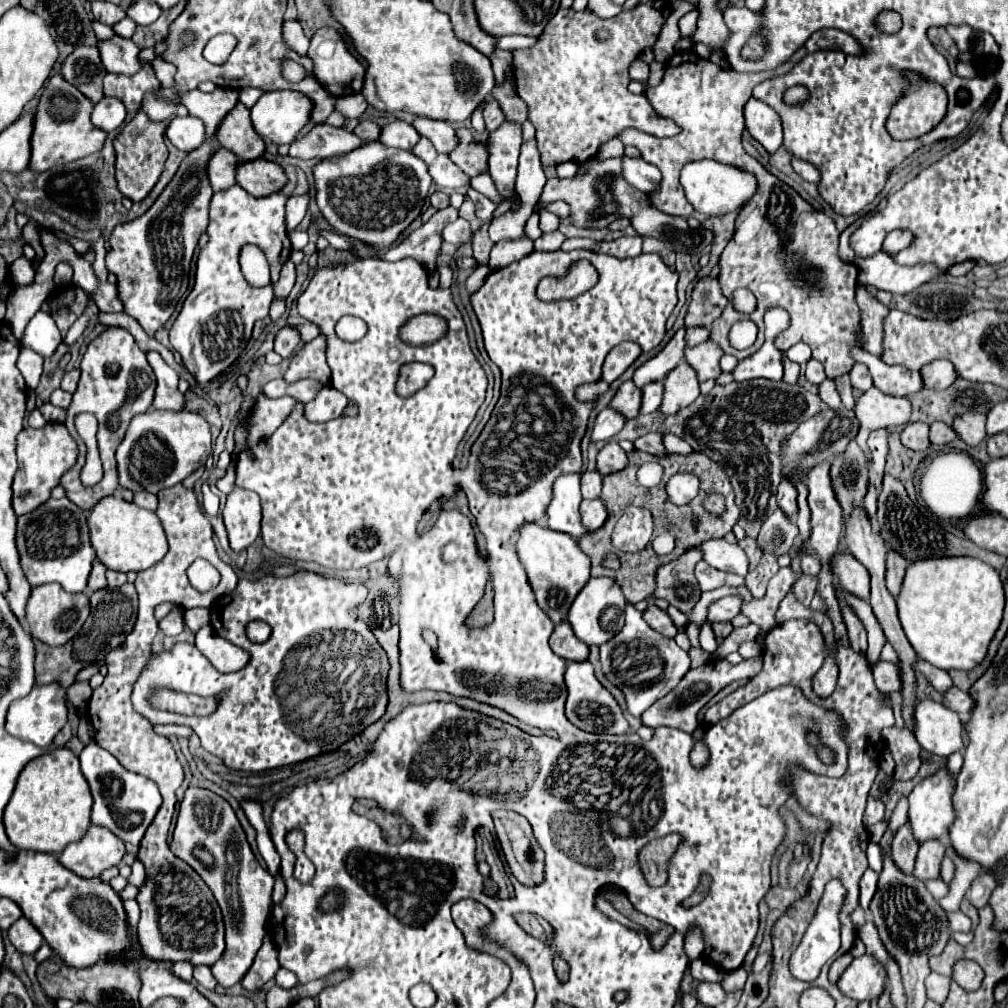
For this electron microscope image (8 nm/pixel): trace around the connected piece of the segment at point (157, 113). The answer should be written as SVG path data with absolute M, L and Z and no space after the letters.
M148 92L148 94L144 96L142 106L144 106L144 112L150 114L152 120L164 120L164 118L168 118L168 116L172 116L172 114L179 117L184 117L188 114L184 106L172 106L172 104L168 104L168 102L156 100L154 92Z

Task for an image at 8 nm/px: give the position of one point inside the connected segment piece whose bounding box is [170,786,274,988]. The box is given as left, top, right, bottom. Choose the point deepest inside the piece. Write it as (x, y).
(219, 853)

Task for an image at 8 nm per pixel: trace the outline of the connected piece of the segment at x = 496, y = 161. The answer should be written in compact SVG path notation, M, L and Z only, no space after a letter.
M502 122L502 126L490 134L488 172L502 198L510 198L512 194L520 144L522 144L522 130L512 122Z

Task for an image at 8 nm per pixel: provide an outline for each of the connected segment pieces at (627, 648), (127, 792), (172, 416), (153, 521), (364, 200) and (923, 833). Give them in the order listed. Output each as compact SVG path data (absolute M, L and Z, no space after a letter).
M626 604L626 624L610 642L600 646L600 662L604 676L622 690L626 706L632 716L640 716L648 706L666 696L688 672L690 656L674 640L654 632L644 620L642 612Z
M88 744L82 750L80 768L82 768L82 774L88 780L92 796L94 796L92 822L106 826L124 842L140 844L146 828L150 826L150 822L154 820L154 814L158 812L158 806L162 804L162 796L158 792L156 782L126 770L108 750L104 750L96 744Z
M148 410L136 414L128 426L126 438L116 450L120 486L132 492L150 490L152 494L158 494L162 488L172 488L206 464L210 442L210 426L196 412Z
M120 496L102 498L88 514L90 542L96 550L96 558L116 572L140 572L156 564L166 552L166 536L160 520L154 512L138 508L134 502L126 502Z
M370 142L358 150L318 162L312 170L316 204L334 232L364 242L378 252L388 248L422 212L432 184L426 164L408 150Z
M946 768L938 770L936 774L922 780L908 796L908 822L912 828L912 834L916 842L926 840L946 840L948 828L954 822L954 810L952 810L952 792L954 792L954 780L948 776Z

